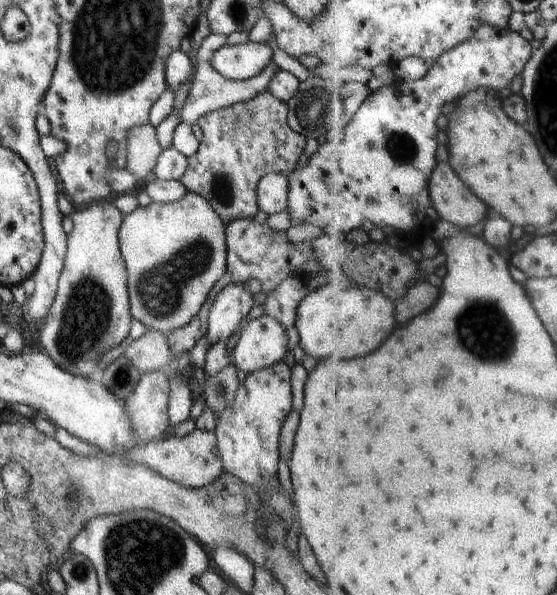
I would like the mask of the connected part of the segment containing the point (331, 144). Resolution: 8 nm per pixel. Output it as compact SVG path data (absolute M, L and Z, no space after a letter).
M484 25L474 35L474 38L467 40L460 46L456 46L456 48L453 48L450 52L445 52L438 59L438 62L431 63L429 73L423 79L415 81L402 81L396 79L391 85L382 87L382 90L378 89L377 91L373 91L372 96L368 98L366 104L362 106L352 122L346 127L345 133L340 136L332 136L330 139L323 140L320 143L318 150L316 150L308 160L304 160L298 168L287 174L288 192L285 211L288 213L288 218L292 224L290 232L308 232L310 235L313 235L329 231L334 234L340 234L342 233L342 230L348 232L348 228L350 228L350 232L345 235L358 237L366 227L376 222L376 224L382 226L382 229L384 229L384 226L390 226L390 231L387 231L390 236L393 235L392 232L394 230L410 230L410 228L422 224L422 222L434 212L432 208L436 208L436 205L432 202L431 180L436 167L440 166L440 163L438 162L438 148L440 148L440 124L438 124L438 120L440 120L440 116L442 116L442 112L444 112L444 106L455 100L460 101L468 94L468 92L476 93L479 89L487 90L490 88L495 92L499 92L502 88L510 86L510 84L514 82L515 75L523 76L524 69L530 62L533 51L532 44L530 44L530 42L519 32L513 31L511 28L504 30L498 27Z

